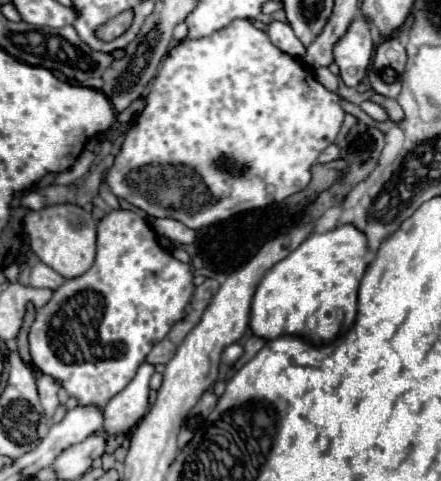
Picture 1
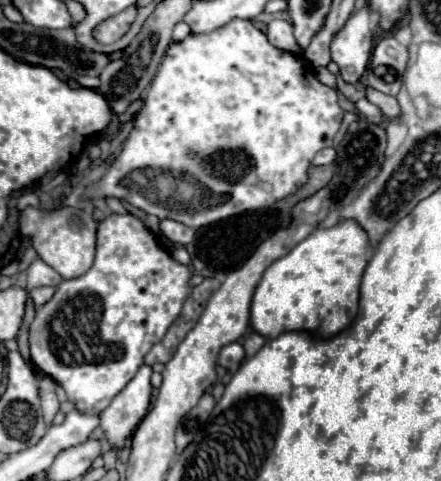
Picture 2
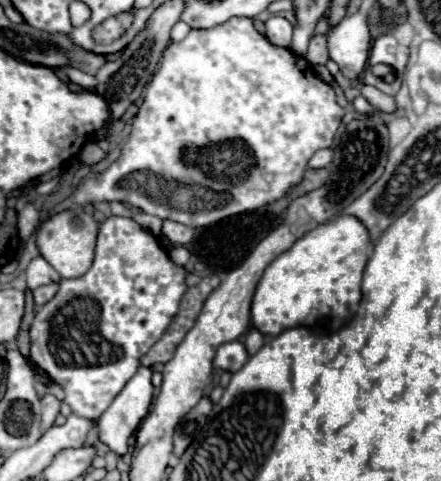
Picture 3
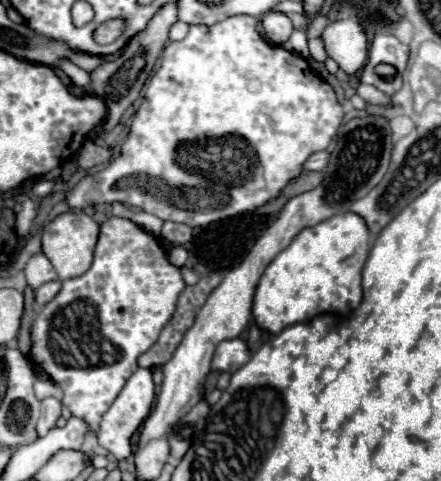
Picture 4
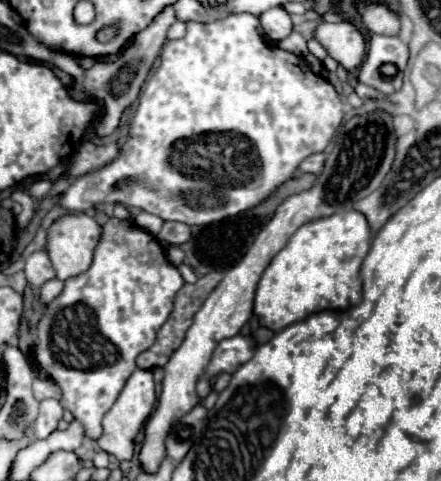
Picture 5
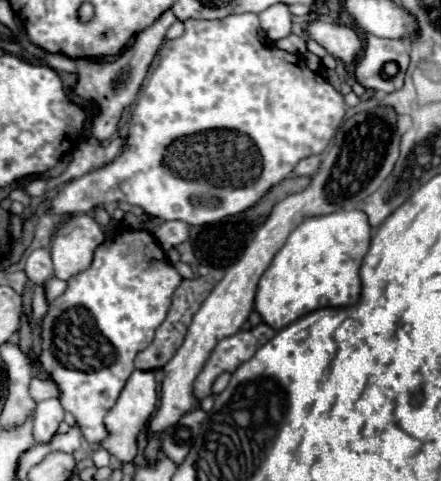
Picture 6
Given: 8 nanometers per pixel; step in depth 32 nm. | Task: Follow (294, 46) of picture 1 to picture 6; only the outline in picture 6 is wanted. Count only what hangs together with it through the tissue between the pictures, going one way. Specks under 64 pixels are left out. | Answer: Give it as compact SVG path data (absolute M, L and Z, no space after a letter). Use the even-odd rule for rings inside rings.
M274 4L272 8L266 8L258 14L260 28L270 40L280 40L290 34L292 28L292 14L286 4Z

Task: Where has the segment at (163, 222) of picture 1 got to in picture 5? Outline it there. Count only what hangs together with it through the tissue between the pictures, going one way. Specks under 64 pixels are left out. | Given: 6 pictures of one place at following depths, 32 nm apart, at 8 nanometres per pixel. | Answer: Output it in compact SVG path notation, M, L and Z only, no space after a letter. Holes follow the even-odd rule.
M164 222L162 230L156 236L162 246L180 246L190 240L190 226L182 222Z

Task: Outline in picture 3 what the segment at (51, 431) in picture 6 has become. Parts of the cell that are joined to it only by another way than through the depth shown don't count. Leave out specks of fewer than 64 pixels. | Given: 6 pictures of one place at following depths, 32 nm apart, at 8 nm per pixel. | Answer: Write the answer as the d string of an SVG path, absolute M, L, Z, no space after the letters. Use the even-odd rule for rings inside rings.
M54 396L42 398L42 418L40 418L40 430L46 432L50 426L54 426L56 416L60 414L60 402Z

